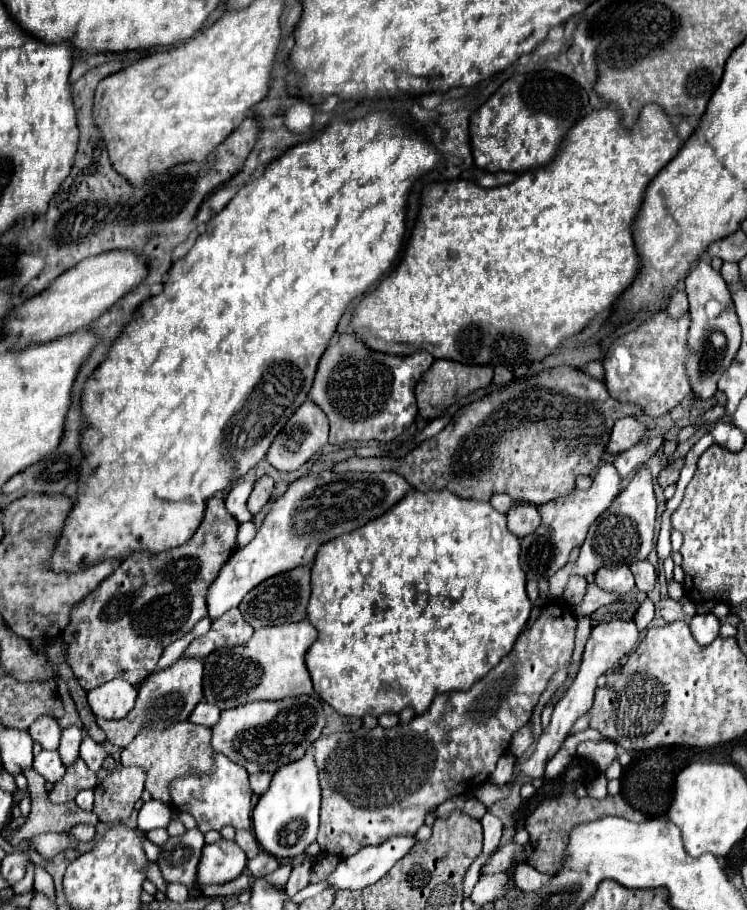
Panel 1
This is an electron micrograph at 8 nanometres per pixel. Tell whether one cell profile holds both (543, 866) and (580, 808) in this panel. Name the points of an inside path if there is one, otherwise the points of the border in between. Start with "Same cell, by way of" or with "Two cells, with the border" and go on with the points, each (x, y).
Same cell, by way of (557, 835)

